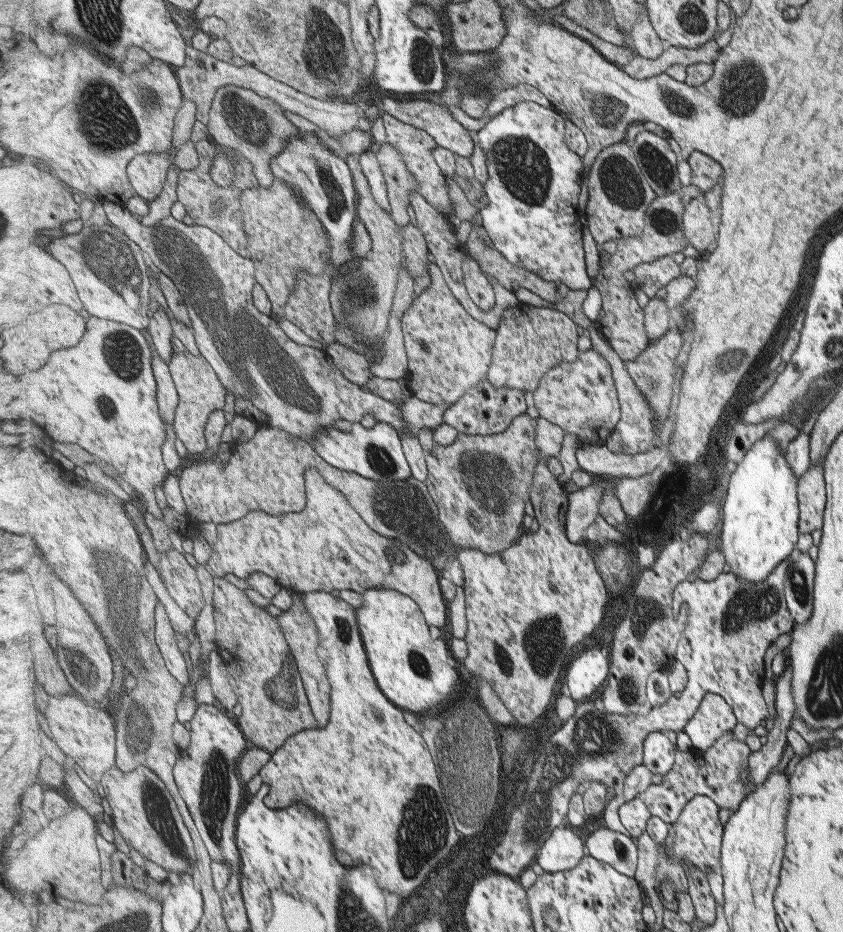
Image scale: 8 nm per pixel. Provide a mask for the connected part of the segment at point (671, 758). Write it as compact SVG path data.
M662 731L651 733L644 744L644 764L655 775L667 774L676 763L677 744Z

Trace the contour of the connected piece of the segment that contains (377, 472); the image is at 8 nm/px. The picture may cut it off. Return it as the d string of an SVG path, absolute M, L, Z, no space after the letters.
M376 422L371 429L355 423L352 424L352 430L349 433L341 432L341 430L333 427L330 429L323 427L321 431L317 430L317 437L315 437L312 445L328 463L332 464L331 466L359 474L367 479L405 481L413 477L399 432L385 422Z

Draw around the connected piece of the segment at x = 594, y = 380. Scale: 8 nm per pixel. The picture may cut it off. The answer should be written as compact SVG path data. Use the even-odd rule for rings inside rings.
M593 349L581 351L575 362L560 362L544 373L539 388L529 395L535 399L535 406L542 418L561 426L567 434L575 434L583 444L605 445L615 435L617 422L621 420L621 406L617 398L617 388L613 382L609 361Z

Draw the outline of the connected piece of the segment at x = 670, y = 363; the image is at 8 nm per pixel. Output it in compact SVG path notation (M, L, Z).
M673 326L661 337L650 341L650 345L634 360L626 361L630 375L635 384L642 390L647 401L657 413L659 419L659 438L657 446L660 448L670 447L671 440L675 439L675 422L668 422L671 414L675 415L675 390L679 392L679 384L675 385L677 376L677 358L681 354L685 340L681 334L681 328Z

